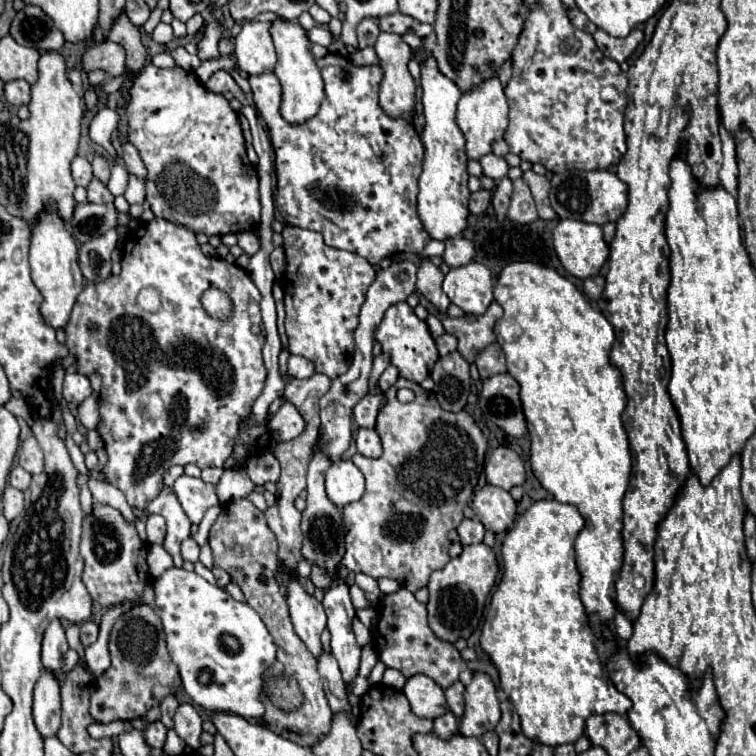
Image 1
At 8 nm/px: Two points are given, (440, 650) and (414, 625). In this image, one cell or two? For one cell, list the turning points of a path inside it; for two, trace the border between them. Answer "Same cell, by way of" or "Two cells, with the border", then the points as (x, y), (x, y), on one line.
Same cell, by way of (428, 636)

